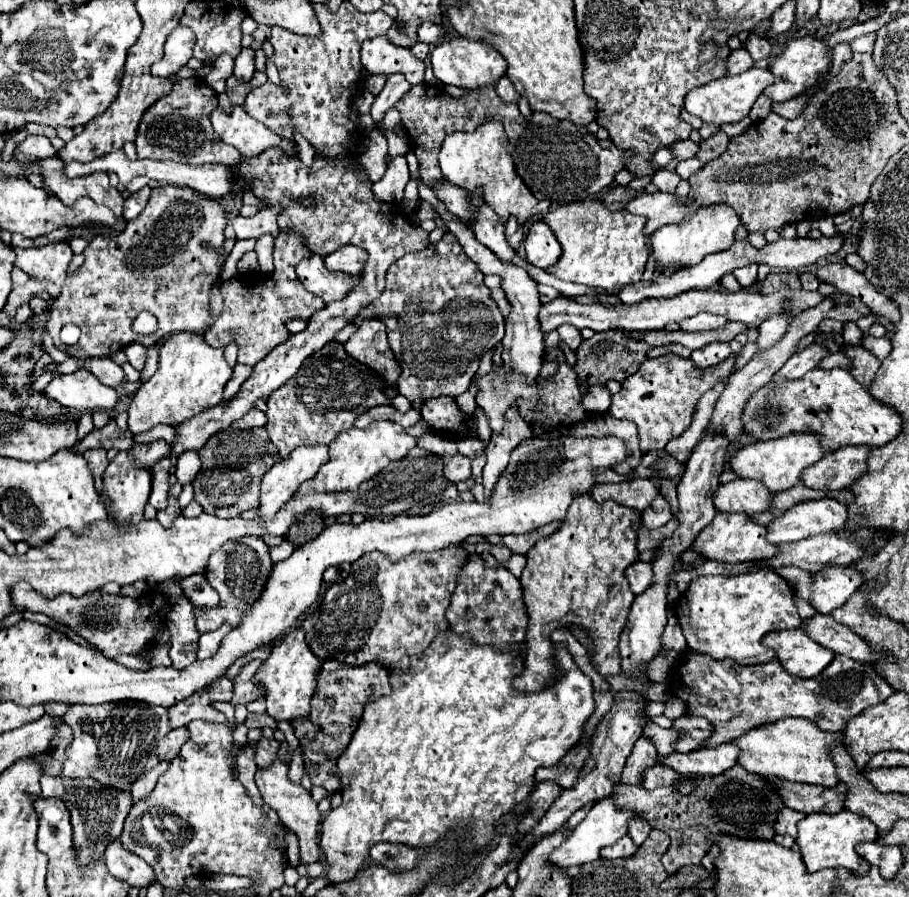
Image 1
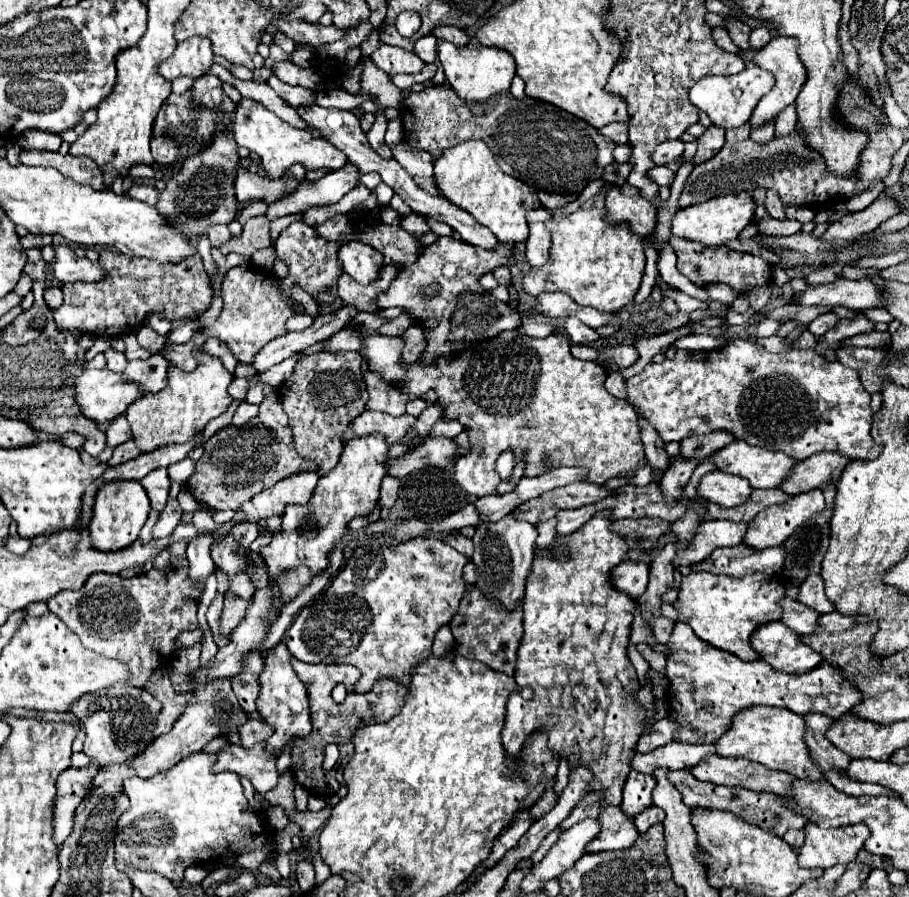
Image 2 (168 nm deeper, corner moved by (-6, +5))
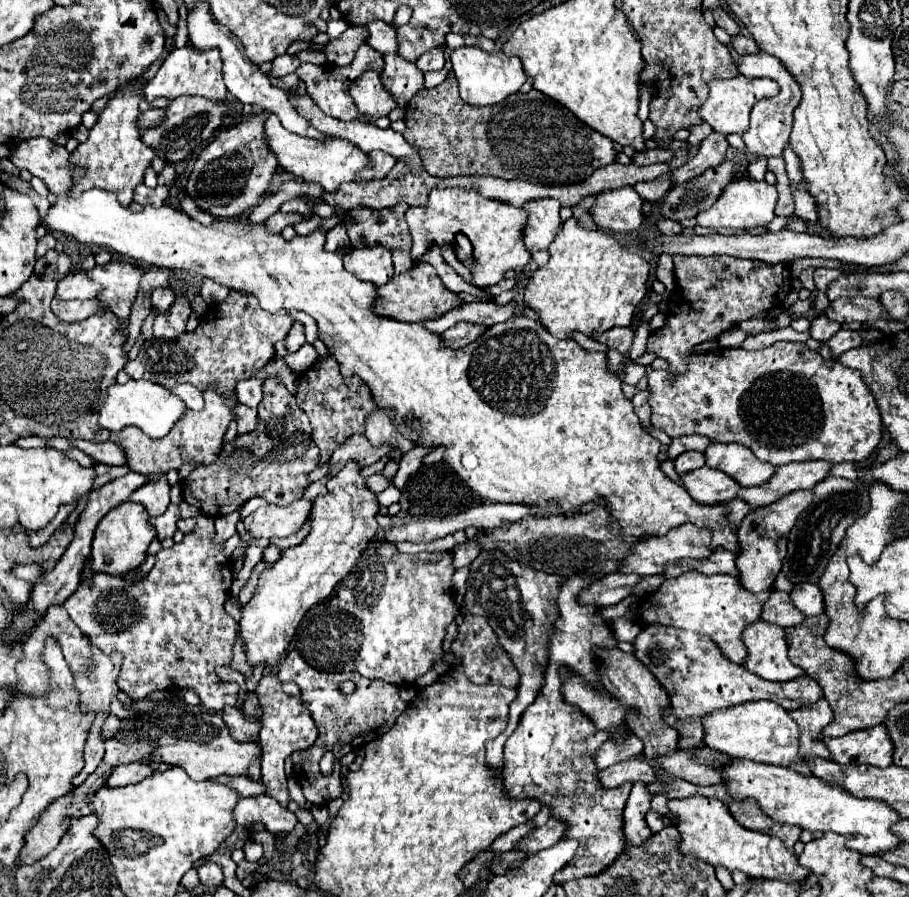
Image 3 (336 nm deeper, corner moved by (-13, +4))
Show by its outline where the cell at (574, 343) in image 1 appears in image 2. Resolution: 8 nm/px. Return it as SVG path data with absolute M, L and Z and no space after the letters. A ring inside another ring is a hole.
M567 318L565 320L565 332L573 340L573 344L595 344L597 340L601 340L597 330L589 328L587 324L583 324L577 318Z

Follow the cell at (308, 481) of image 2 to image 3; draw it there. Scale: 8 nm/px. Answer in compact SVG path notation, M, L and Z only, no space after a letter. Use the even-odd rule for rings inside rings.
M304 497L298 501L292 501L286 507L270 503L266 507L260 507L252 515L248 515L244 519L244 525L254 537L266 537L266 539L288 537L296 533L302 527L302 523L308 519L310 507L312 507L312 501Z

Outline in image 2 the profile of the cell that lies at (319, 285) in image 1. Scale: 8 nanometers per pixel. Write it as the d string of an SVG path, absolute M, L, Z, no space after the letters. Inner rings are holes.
M383 266L379 278L367 286L355 282L349 274L341 274L341 278L337 282L339 298L343 300L345 306L355 306L359 312L377 314L377 312L381 312L381 308L375 304L375 300L379 294L383 294L391 286L391 282L397 278L399 270L401 270L401 266Z

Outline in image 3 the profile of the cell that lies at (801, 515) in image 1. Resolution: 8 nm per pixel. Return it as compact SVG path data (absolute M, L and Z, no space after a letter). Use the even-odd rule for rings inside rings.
M794 491L794 495L786 495L772 505L764 505L758 511L752 511L746 515L742 521L742 527L738 529L738 569L740 569L740 579L750 587L750 591L762 591L766 587L774 585L776 575L780 573L782 559L786 557L786 545L788 545L788 533L794 527L798 515L812 503L814 493L812 491Z

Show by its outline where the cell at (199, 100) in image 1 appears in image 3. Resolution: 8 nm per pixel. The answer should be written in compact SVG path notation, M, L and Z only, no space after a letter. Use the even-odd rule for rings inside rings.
M148 109L146 113L140 115L140 127L158 127L166 121L166 111L164 109Z

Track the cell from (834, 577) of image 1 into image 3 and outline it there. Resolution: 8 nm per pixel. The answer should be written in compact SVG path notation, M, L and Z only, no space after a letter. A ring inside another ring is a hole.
M800 583L800 585L794 585L790 597L792 597L792 603L804 615L808 615L808 617L810 615L820 615L820 613L826 611L822 589L816 583Z

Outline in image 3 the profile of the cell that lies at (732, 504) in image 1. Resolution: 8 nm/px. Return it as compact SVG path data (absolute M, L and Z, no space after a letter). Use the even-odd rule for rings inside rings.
M706 465L698 471L692 471L690 475L682 475L682 483L692 499L708 505L736 499L738 491L742 489L730 475L724 475L722 471L710 469Z

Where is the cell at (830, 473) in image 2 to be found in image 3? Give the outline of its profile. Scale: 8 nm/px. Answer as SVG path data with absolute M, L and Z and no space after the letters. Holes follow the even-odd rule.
M806 461L806 463L788 463L780 465L770 483L764 483L762 487L742 489L740 499L746 499L748 503L758 505L770 505L778 501L780 497L798 491L798 489L812 489L816 483L826 479L830 475L832 463L828 461Z

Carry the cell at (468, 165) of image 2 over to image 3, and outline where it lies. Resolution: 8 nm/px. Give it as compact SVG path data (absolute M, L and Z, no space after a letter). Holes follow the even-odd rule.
M434 187L426 207L410 207L406 211L406 221L412 233L412 259L416 261L432 243L442 247L444 243L454 243L456 233L466 233L478 259L478 265L472 271L474 285L484 289L486 285L498 283L508 269L524 269L532 261L532 253L524 245L526 219L526 209L484 197L478 187Z

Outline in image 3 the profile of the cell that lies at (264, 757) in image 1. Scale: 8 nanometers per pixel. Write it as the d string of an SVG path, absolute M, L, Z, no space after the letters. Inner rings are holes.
M232 705L232 707L224 707L222 709L222 719L230 729L230 735L234 735L234 739L238 741L250 741L254 735L258 735L258 731L262 729L262 723L250 715L246 715L240 707Z

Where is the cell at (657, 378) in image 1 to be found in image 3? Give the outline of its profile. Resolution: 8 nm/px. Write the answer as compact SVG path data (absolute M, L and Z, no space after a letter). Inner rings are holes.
M778 341L760 351L722 349L690 355L686 373L662 379L662 371L648 375L648 405L652 407L652 425L668 437L704 435L718 443L740 443L754 451L762 461L788 465L806 459L824 459L830 463L866 461L880 443L880 411L860 371L848 369L834 359L822 359L804 343Z

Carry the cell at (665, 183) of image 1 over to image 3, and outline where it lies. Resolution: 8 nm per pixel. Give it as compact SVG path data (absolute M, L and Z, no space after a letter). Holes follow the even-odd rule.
M664 173L664 175L660 175L658 179L652 179L652 181L636 183L634 189L636 189L636 193L638 193L644 201L658 201L658 199L662 199L662 197L668 193L668 189L672 189L670 173Z

